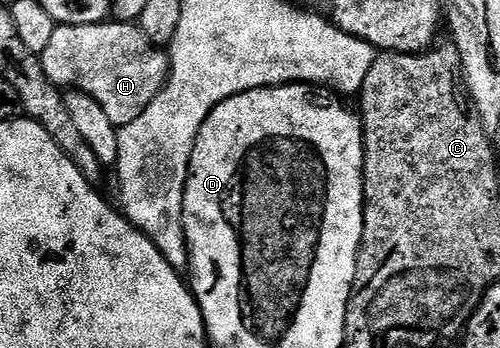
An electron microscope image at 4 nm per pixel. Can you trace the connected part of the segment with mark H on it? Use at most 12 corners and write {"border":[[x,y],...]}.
{"border":[[135,24],[57,25],[38,56],[53,85],[118,127],[168,82]]}

